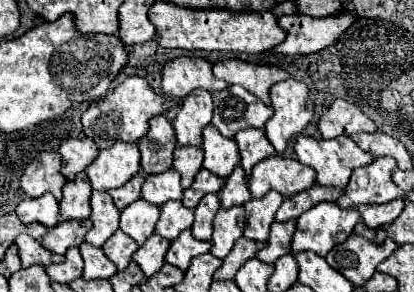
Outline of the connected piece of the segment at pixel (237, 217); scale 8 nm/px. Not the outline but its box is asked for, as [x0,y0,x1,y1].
[211,207,245,259]

